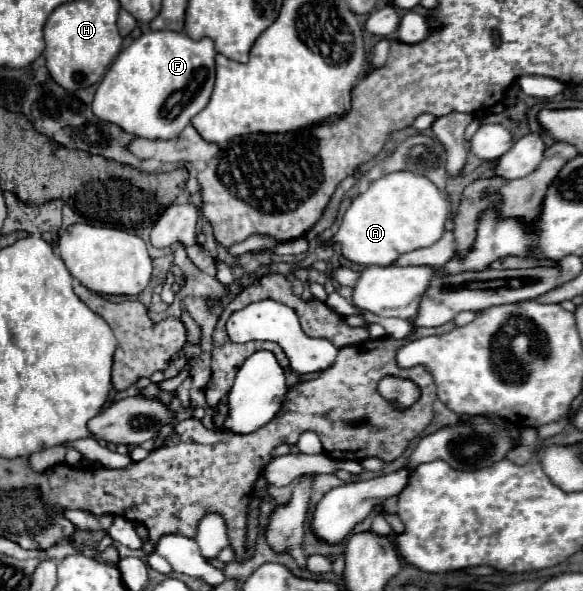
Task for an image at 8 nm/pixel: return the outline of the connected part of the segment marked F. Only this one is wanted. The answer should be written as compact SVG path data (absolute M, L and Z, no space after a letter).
M148 31L122 49L96 89L92 111L102 121L118 123L124 131L144 139L174 139L200 113L214 87L212 39L190 39L176 31Z

